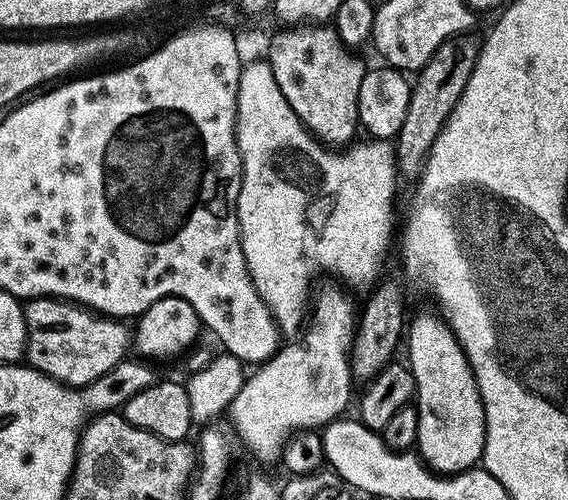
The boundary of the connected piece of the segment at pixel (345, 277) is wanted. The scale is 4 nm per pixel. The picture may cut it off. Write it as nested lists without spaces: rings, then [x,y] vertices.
[[[243,81],[239,85],[237,94],[237,144],[241,154],[241,192],[237,202],[237,220],[241,226],[241,245],[245,248],[245,260],[247,269],[251,273],[251,281],[263,297],[267,309],[273,315],[274,321],[282,332],[293,331],[297,326],[300,328],[307,319],[307,304],[311,299],[309,286],[313,283],[313,278],[320,271],[330,271],[333,275],[338,275],[342,284],[353,287],[365,287],[369,289],[382,278],[381,266],[385,263],[385,254],[389,251],[389,238],[393,235],[393,194],[397,191],[397,181],[399,174],[397,170],[397,158],[394,155],[394,144],[384,139],[370,138],[369,143],[354,141],[344,149],[330,149],[320,139],[309,134],[309,130],[299,121],[295,109],[287,105],[287,97],[279,89],[279,85],[272,81],[266,83],[249,83]]]

